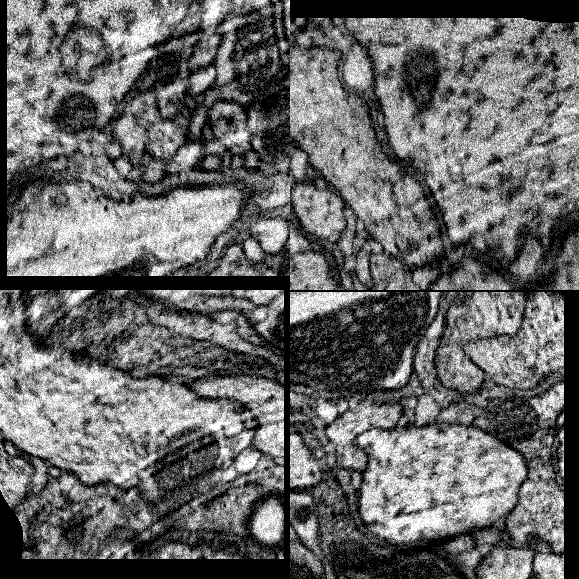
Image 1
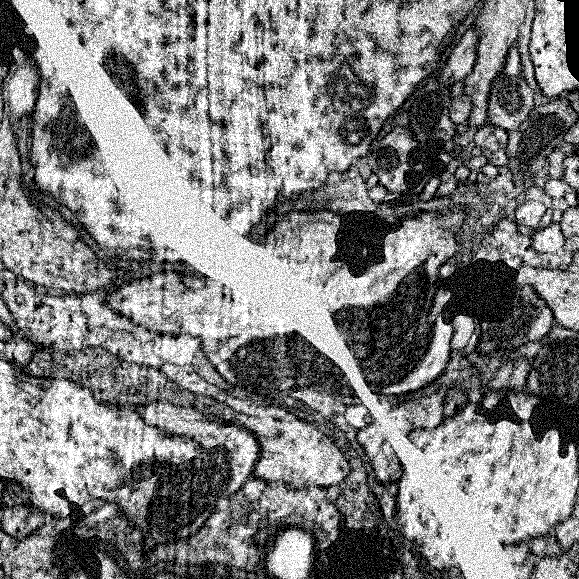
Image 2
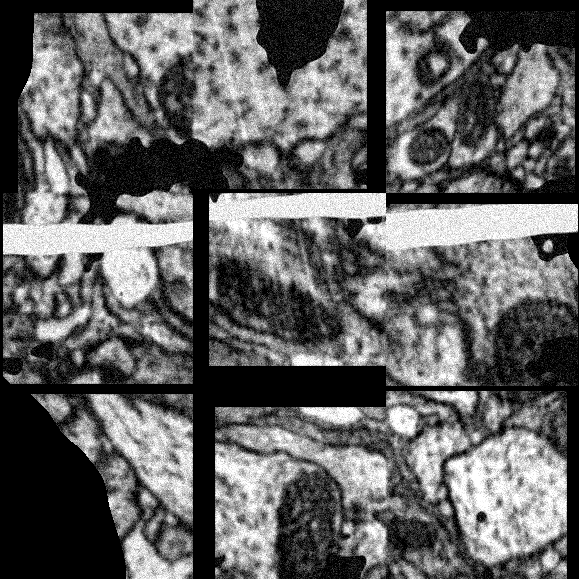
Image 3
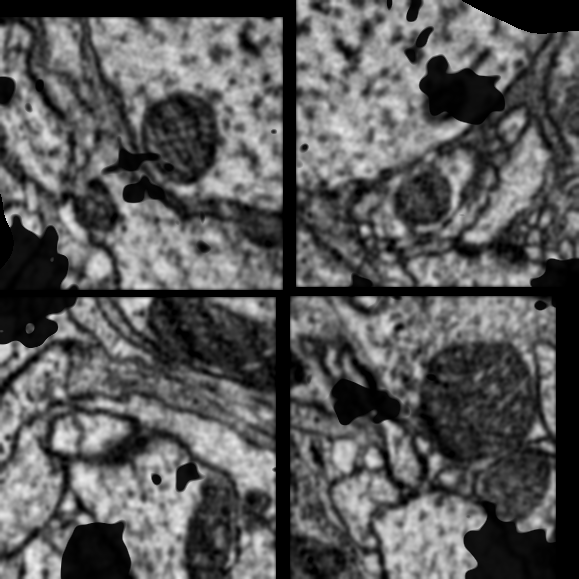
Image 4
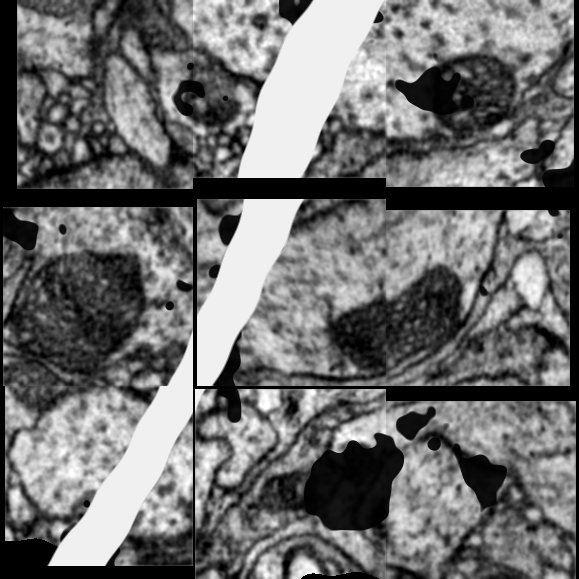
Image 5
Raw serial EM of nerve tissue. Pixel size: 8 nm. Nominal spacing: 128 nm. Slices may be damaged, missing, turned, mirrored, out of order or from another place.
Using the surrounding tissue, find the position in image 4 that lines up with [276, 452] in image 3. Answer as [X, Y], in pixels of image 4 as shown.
[193, 434]

